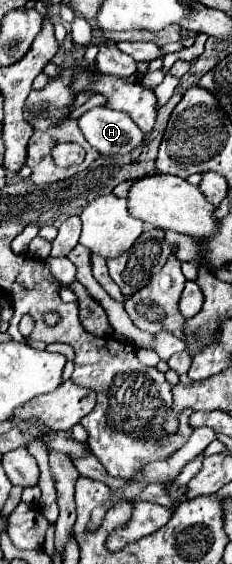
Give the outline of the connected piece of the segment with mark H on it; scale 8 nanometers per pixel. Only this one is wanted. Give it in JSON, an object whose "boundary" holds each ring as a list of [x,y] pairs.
{"boundary":[[[104,105],[94,107],[90,111],[86,111],[84,115],[78,117],[78,127],[82,131],[82,135],[86,137],[86,141],[98,149],[100,153],[128,153],[134,147],[138,147],[144,139],[144,133],[134,125],[134,121],[122,113],[122,111],[112,111]]]}

